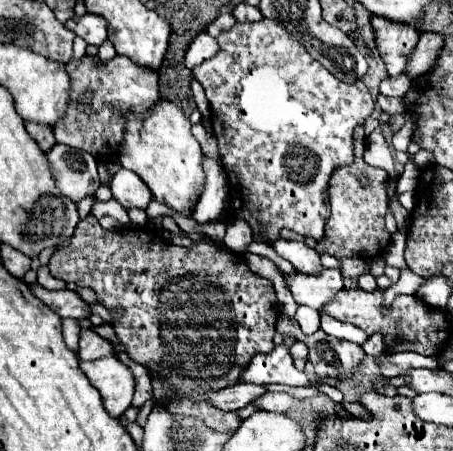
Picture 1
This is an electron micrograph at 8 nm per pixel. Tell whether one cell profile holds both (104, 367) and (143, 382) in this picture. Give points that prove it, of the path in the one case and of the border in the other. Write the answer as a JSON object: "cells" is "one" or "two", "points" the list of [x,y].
{"cells":"two","points":[[116,354],[119,360],[131,369],[135,379],[132,405]]}

